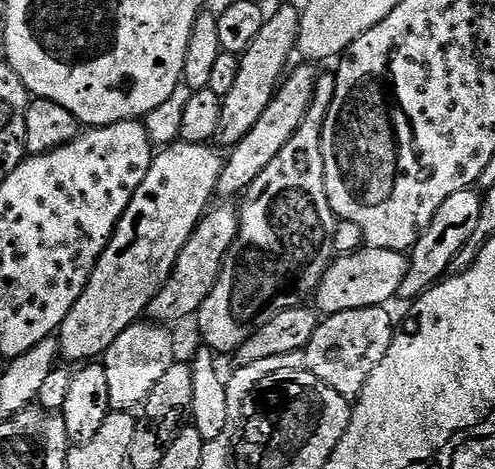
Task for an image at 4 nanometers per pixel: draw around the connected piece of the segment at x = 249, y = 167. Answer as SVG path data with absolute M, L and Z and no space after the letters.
M300 63L300 66L296 70L294 69L281 80L276 94L272 96L270 107L266 107L266 111L262 111L258 123L254 123L254 127L250 127L250 131L246 131L246 135L241 141L231 146L229 153L232 154L227 154L222 167L222 175L218 175L217 198L232 199L228 197L234 196L235 193L243 194L252 186L254 179L258 179L258 175L262 175L262 171L266 171L266 167L273 161L274 155L278 155L278 151L282 151L282 147L286 147L286 143L290 141L294 131L298 131L312 102L318 69L312 63Z

